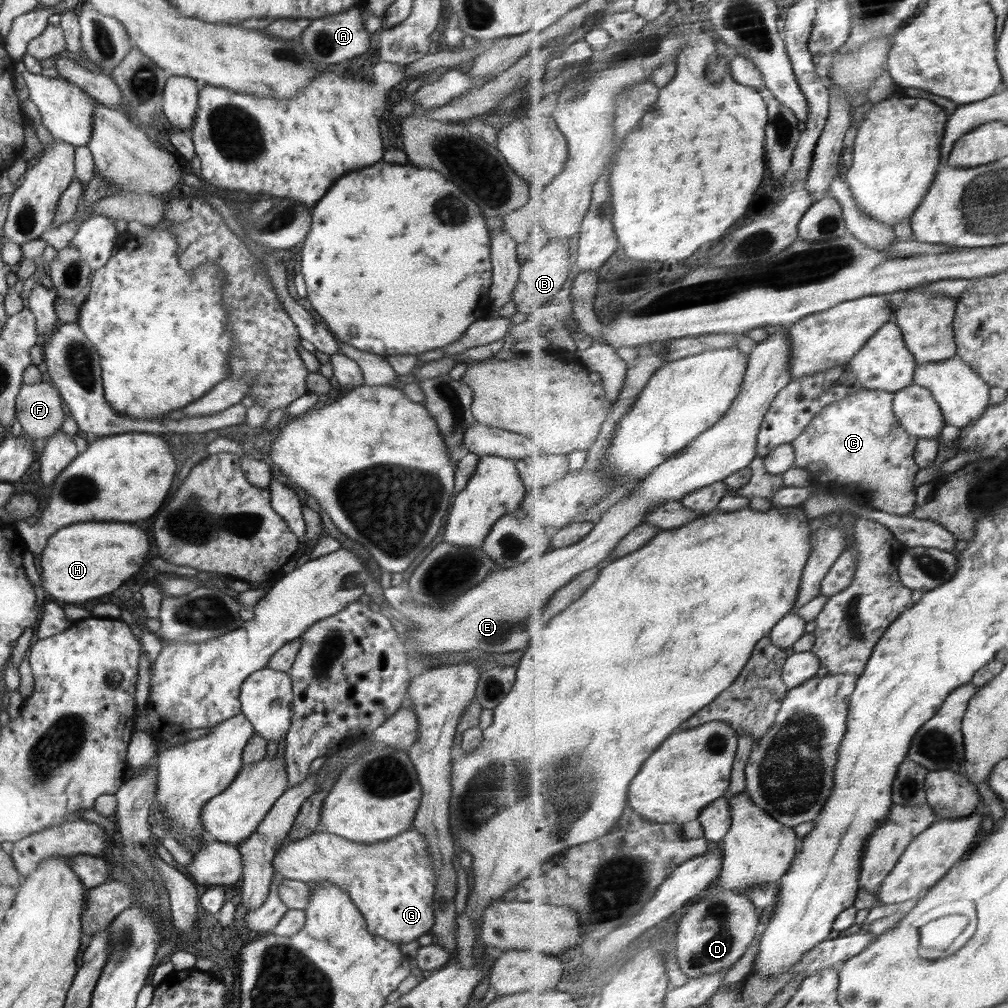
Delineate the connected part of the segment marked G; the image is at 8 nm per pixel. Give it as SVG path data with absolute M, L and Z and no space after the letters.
M414 828L397 834L387 841L366 844L346 840L336 834L323 830L312 831L304 838L292 841L282 846L272 860L274 873L280 873L285 879L294 879L302 882L332 882L348 894L352 903L362 914L367 923L367 930L378 938L392 943L411 943L420 936L428 934L433 926L434 891L436 891L436 870L432 858L428 854L426 840Z

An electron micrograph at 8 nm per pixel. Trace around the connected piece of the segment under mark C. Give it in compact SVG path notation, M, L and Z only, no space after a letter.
M862 389L822 409L812 419L807 430L794 440L793 446L797 455L795 468L812 470L816 482L824 482L824 486L829 487L829 490L856 486L856 490L862 490L863 497L866 496L868 504L874 508L895 515L914 514L918 502L916 479L921 471L916 461L920 438L910 435L900 423L895 411L895 396L896 393L888 390Z

